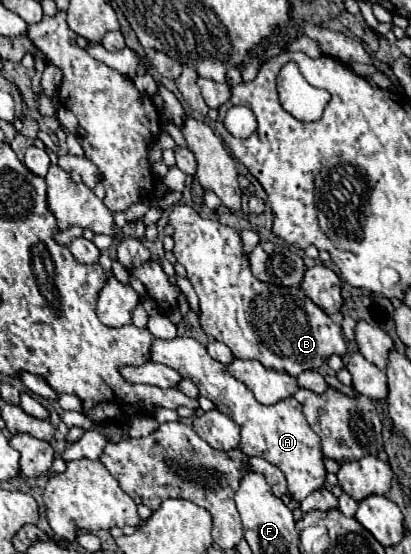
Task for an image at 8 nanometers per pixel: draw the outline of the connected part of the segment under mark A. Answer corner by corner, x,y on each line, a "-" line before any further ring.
175,337
175,339
155,339
151,345
151,361
163,363
175,371
179,371
181,377
191,379
199,395
211,399
215,407
233,419
241,427
241,451
247,455
257,455
267,459
269,463
277,465
285,479
287,479
287,491
291,499
303,501
311,491
323,489
325,485
325,465
323,465
323,453
321,453
321,443
319,435
309,427
301,403
295,397
283,399
275,405
263,405
259,403
251,389
227,373
227,365
219,363
209,357
207,349
197,343
191,337

